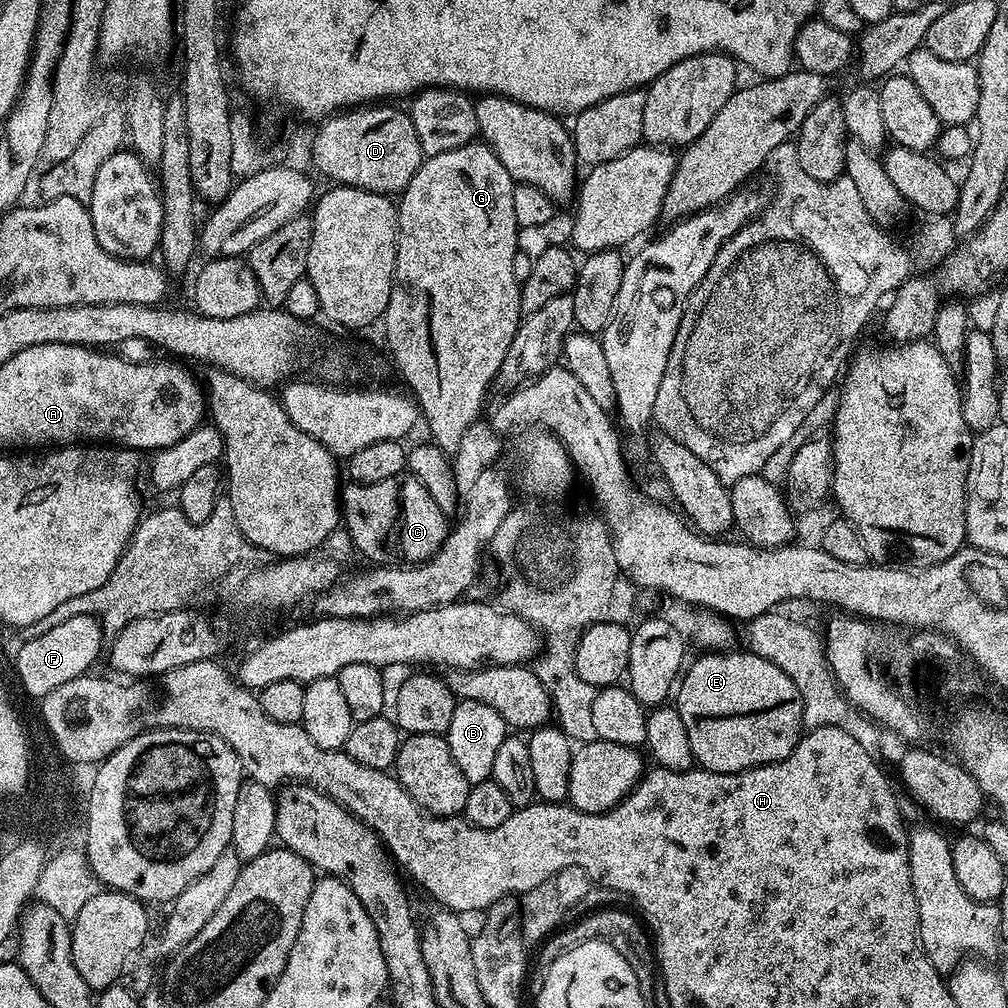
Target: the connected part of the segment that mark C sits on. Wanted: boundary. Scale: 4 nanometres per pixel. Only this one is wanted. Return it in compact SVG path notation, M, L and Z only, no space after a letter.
M411 474L373 484L345 483L342 488L342 524L348 527L348 536L356 543L357 550L376 566L419 566L439 550L450 531L449 517L438 510L438 502L430 498L430 490Z

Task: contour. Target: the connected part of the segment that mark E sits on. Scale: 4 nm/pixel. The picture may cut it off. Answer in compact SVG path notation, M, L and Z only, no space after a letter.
M712 650L700 654L683 669L674 692L674 707L690 737L693 761L705 772L745 772L774 762L782 762L794 751L802 735L802 698L798 686L766 658L747 650Z

